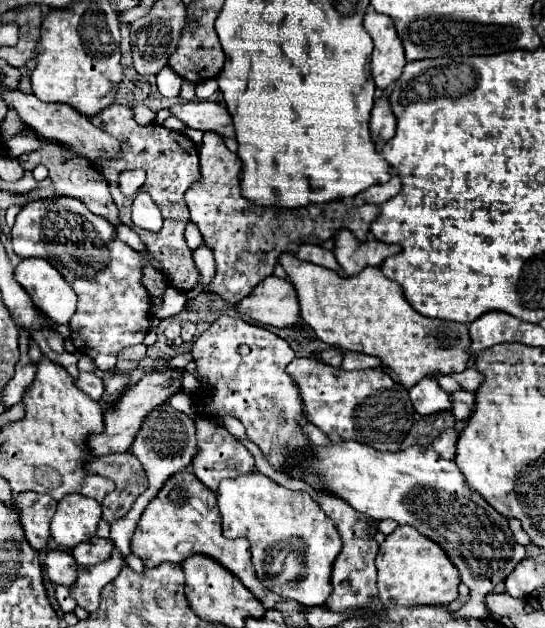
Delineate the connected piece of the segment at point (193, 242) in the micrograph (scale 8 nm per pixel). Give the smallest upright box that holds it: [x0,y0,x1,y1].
[185,222,203,254]

